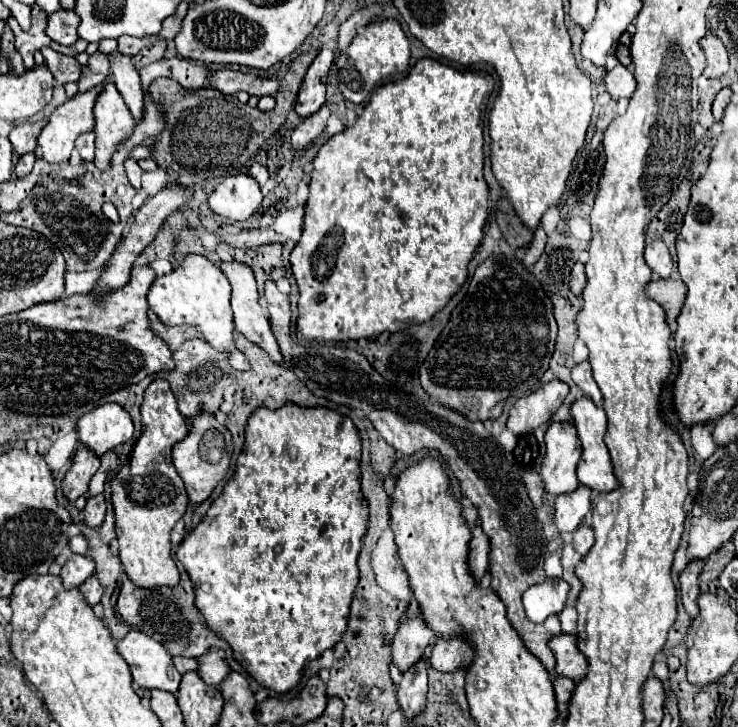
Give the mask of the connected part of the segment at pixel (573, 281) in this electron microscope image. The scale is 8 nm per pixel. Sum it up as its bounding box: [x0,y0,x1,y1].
[570,263,586,295]

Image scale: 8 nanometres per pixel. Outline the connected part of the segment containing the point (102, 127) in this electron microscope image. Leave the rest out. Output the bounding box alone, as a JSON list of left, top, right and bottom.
[94,81,134,169]

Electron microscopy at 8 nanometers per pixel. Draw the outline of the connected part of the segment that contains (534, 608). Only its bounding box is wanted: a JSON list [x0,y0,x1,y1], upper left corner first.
[524,579,568,623]

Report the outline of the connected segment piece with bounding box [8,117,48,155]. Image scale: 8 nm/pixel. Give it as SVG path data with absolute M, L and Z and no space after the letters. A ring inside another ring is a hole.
M48 117L44 119L38 119L36 123L22 123L22 125L16 125L10 133L10 143L14 147L14 151L18 155L26 155L26 153L32 153L36 147L38 147L38 135L40 131L46 127L44 123L48 121Z

